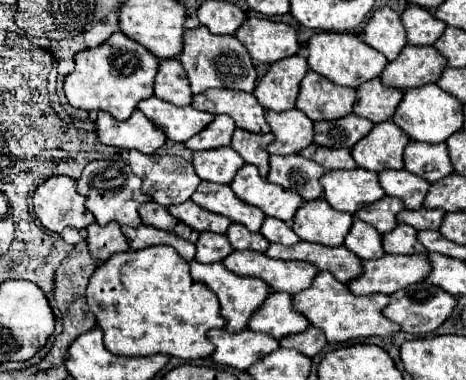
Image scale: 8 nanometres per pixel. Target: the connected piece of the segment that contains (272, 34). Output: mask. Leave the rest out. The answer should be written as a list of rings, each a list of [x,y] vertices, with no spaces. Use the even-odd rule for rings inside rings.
[[[246,19],[244,27],[236,31],[236,37],[258,63],[276,63],[296,55],[300,49],[294,27],[270,19]]]

